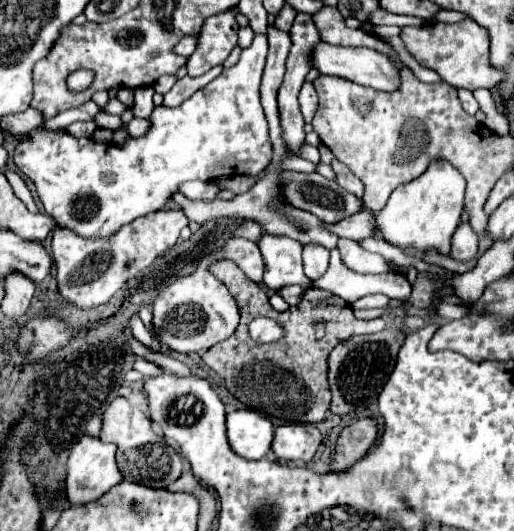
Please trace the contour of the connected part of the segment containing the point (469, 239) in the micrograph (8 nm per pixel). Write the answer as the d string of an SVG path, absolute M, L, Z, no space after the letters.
M461 223L451 239L451 257L459 261L473 259L477 253L477 235L469 223Z

